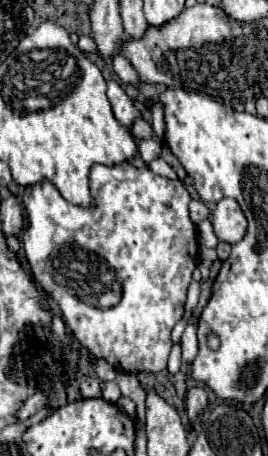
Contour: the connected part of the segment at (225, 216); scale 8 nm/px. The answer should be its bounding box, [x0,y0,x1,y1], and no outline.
[213,198,247,244]

